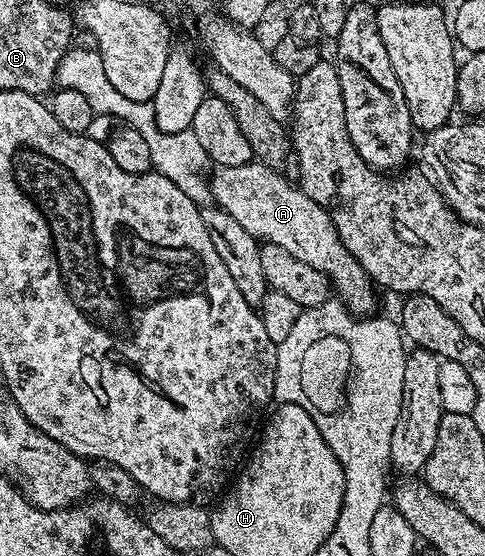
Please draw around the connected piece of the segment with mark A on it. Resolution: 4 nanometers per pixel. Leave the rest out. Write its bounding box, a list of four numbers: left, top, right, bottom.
[209,161,376,316]

